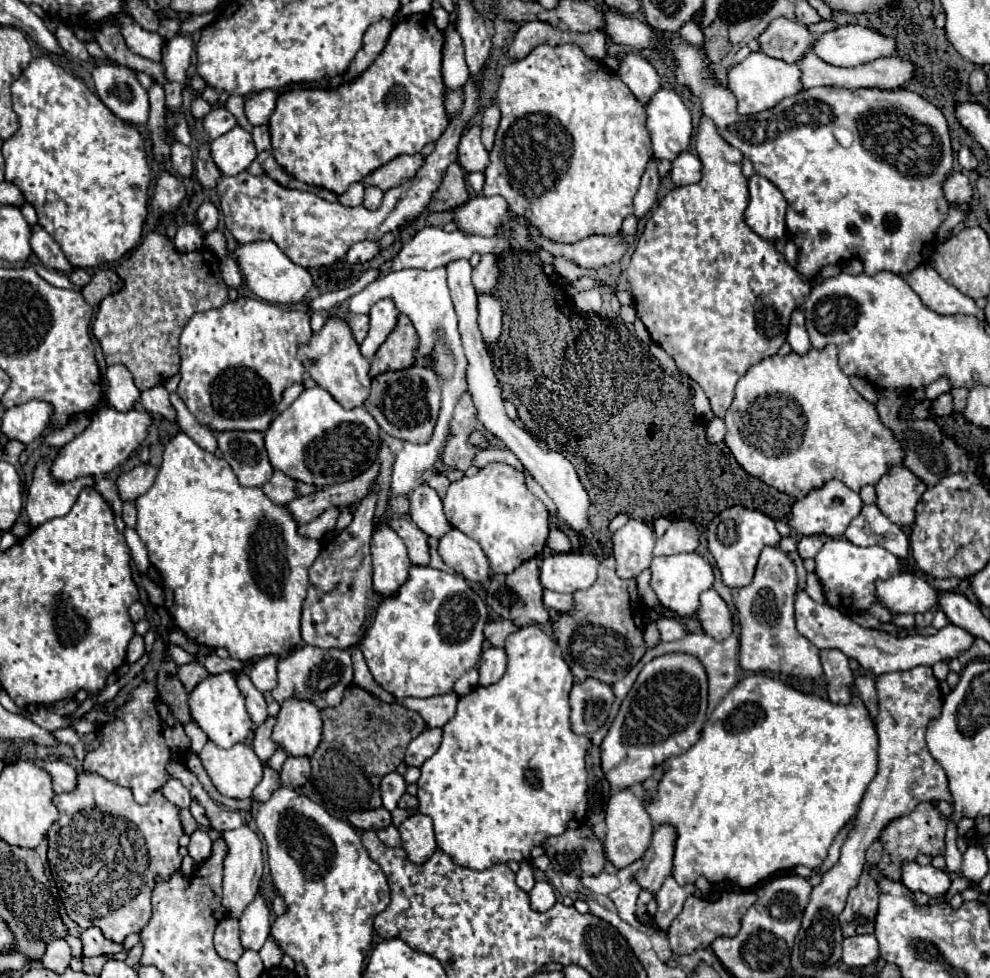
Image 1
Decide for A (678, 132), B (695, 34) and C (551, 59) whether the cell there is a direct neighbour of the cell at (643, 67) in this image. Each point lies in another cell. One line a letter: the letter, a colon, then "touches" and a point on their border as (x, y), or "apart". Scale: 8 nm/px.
A: touches (654, 94)
B: apart
C: touches (629, 88)

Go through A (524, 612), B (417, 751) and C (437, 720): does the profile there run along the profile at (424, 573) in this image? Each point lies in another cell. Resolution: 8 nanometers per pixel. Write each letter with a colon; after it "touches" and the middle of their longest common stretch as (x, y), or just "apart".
A: touches (487, 606)
B: apart
C: touches (425, 698)

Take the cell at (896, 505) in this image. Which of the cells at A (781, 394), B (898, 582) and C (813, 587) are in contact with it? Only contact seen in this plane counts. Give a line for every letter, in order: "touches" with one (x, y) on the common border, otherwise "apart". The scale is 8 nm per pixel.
A: touches (889, 472)
B: apart
C: apart

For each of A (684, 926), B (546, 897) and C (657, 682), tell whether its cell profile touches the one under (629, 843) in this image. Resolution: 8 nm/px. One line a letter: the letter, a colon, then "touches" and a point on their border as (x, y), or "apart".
A: apart
B: apart
C: touches (623, 789)

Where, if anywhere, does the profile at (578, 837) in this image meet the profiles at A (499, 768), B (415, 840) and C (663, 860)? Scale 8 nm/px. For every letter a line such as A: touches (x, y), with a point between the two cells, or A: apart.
A: touches (555, 835)
B: apart
C: apart

